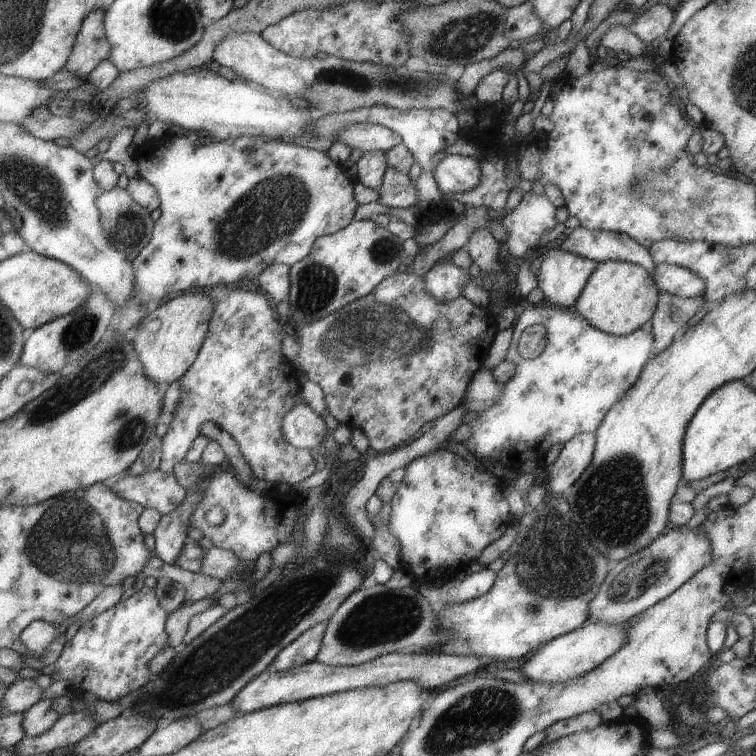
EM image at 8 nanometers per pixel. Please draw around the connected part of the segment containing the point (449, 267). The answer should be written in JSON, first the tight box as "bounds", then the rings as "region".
{"bounds":[423,262,472,300],"region":[[[453,262],[435,264],[423,276],[426,290],[438,300],[456,300],[462,297],[462,288],[472,279],[468,269]]]}

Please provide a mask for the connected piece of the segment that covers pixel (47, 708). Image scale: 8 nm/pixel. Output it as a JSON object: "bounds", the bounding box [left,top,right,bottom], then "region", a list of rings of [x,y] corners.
{"bounds":[22,698,60,738],"region":[[[41,698],[34,706],[31,706],[24,714],[22,729],[26,737],[36,738],[48,732],[50,728],[60,720],[60,715],[52,710],[52,698]]]}

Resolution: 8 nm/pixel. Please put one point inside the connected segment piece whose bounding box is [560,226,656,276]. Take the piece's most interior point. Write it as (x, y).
(600, 245)

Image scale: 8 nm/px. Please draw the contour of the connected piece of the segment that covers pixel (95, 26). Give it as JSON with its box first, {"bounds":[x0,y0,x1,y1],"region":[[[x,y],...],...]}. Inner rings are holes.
{"bounds":[64,10,112,76],"region":[[[92,10],[84,18],[72,54],[64,64],[68,72],[74,72],[76,76],[87,76],[100,62],[110,60],[112,46],[104,30],[104,12],[106,10]]]}

